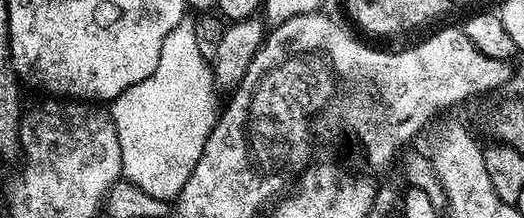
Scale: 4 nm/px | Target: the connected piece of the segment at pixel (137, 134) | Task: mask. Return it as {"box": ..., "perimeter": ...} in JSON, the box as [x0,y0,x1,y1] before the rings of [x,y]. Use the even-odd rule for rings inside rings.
{"box":[110,22,218,201],"perimeter":[[[183,22],[170,29],[166,41],[162,41],[162,57],[158,57],[158,69],[154,69],[146,81],[130,85],[130,89],[123,91],[110,103],[110,114],[118,133],[118,145],[122,149],[123,178],[138,185],[138,189],[150,193],[150,197],[169,201],[175,200],[186,181],[190,181],[190,173],[194,173],[194,165],[198,165],[198,157],[202,157],[202,149],[216,127],[218,118],[216,76],[212,73],[206,55],[204,59],[200,52],[195,29],[188,26],[187,22]]]}

